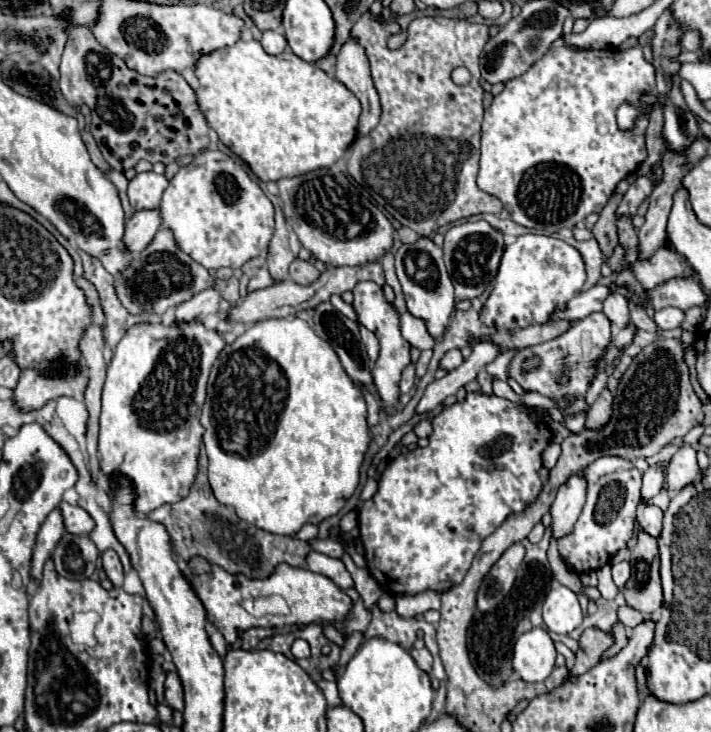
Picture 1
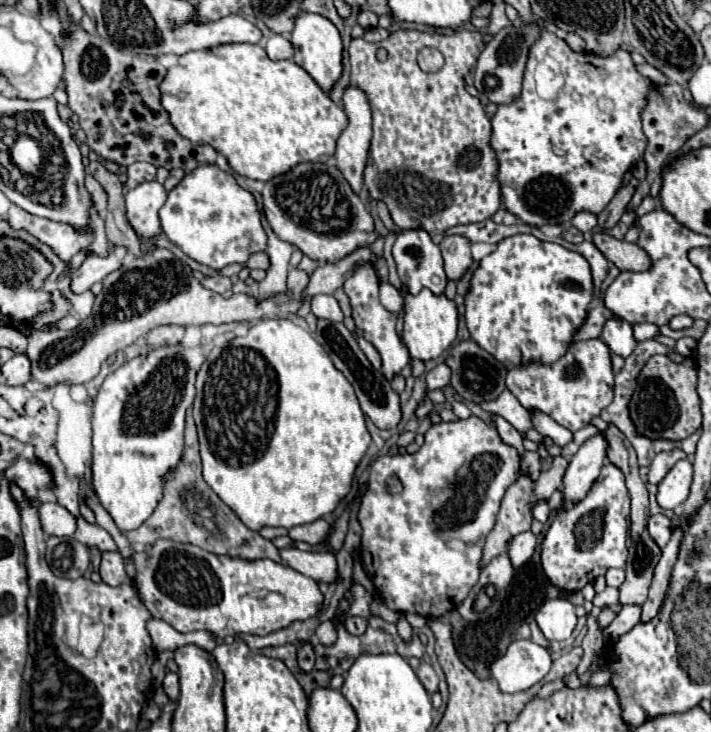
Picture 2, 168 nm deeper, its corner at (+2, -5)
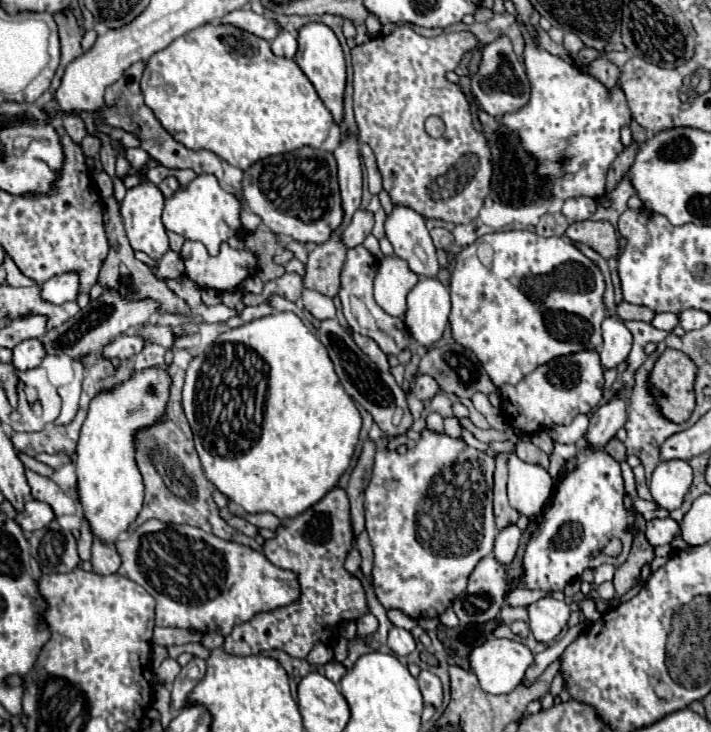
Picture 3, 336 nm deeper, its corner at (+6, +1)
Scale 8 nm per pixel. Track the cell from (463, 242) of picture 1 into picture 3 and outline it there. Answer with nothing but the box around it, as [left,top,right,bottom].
[429,227,453,251]

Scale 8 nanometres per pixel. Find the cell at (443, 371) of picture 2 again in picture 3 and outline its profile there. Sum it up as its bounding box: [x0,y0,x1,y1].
[413,375,439,401]

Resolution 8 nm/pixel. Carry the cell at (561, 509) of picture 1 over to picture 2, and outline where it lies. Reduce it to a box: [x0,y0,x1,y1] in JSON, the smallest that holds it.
[561,433,607,509]

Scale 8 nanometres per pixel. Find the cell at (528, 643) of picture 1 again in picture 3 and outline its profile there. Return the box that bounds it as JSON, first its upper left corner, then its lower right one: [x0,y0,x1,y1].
[469,639,533,695]

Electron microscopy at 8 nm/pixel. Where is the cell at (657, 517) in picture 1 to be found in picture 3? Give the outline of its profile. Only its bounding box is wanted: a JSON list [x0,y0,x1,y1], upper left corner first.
[647,517,679,547]

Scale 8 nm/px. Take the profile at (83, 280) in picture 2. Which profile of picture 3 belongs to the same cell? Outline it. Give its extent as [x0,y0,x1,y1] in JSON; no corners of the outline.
[41,273,79,305]

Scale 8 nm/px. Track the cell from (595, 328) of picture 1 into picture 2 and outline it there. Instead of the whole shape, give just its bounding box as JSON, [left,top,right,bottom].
[507,337,613,431]

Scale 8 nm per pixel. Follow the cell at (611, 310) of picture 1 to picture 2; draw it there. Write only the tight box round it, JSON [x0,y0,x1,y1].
[601,319,637,357]

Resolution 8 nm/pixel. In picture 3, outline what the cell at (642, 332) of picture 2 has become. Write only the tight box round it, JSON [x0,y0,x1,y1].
[653,313,679,331]

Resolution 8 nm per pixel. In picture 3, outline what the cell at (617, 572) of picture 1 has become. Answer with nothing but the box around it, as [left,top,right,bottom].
[593,565,615,585]

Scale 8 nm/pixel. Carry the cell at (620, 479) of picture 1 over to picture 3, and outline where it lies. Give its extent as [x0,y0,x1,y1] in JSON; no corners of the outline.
[519,449,635,593]

